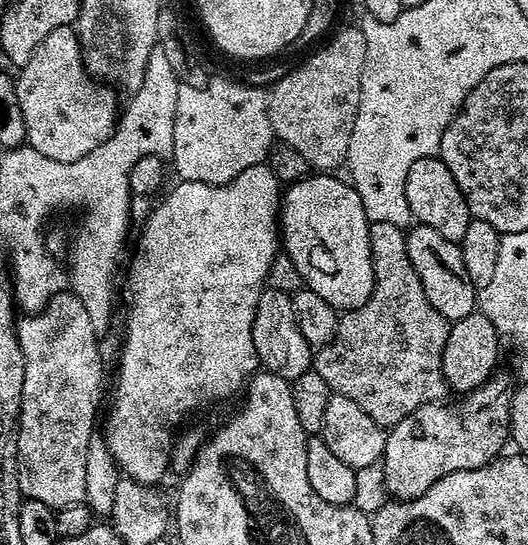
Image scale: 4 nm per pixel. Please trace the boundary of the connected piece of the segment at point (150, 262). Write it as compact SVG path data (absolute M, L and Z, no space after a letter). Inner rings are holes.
M266 162L248 166L248 170L244 170L226 184L184 180L175 185L170 193L167 191L157 201L159 204L151 210L150 217L138 236L138 249L135 250L134 261L130 264L130 309L126 312L126 337L122 340L122 353L118 356L118 377L114 380L114 397L110 400L110 413L106 416L106 448L110 451L111 458L122 467L121 475L151 486L157 485L157 480L165 474L166 468L171 467L170 450L176 439L174 427L189 412L194 412L213 400L226 400L233 392L241 393L259 367L256 346L252 342L252 322L256 318L260 294L267 287L266 279L270 267L274 257L280 252L280 205L284 188Z

